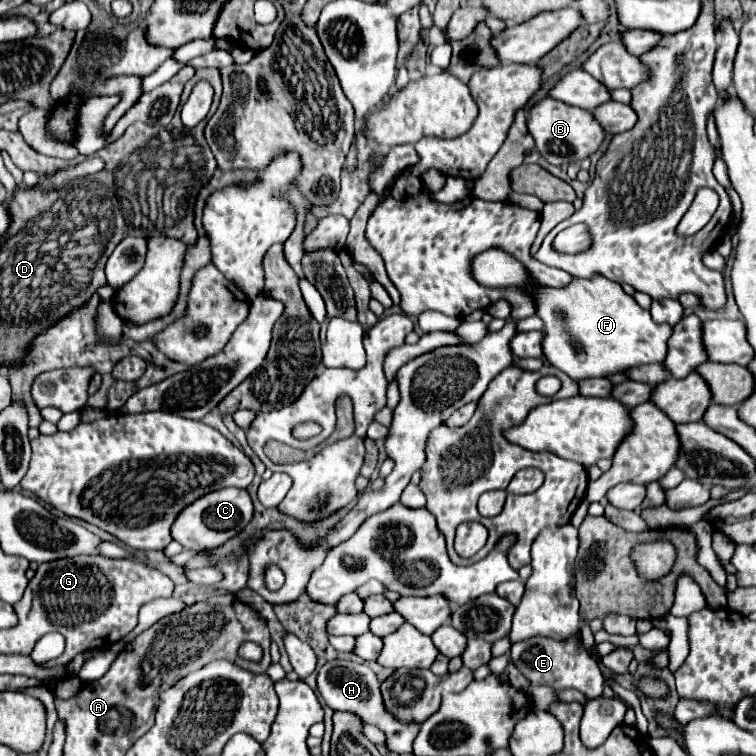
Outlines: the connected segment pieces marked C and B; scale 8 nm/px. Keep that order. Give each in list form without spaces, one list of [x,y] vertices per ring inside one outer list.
[[[220,488],[214,492],[208,492],[206,496],[200,496],[194,500],[194,504],[188,504],[174,520],[170,534],[172,540],[180,542],[184,548],[190,550],[202,550],[202,548],[218,548],[232,536],[236,536],[240,530],[246,528],[246,524],[252,518],[252,500],[246,490],[238,488]]]
[[[552,98],[538,100],[530,108],[526,122],[528,122],[528,132],[532,134],[532,138],[536,142],[536,150],[554,166],[582,162],[592,152],[596,152],[600,142],[604,140],[604,132],[602,132],[600,124],[592,118],[590,110],[574,108],[574,106],[568,106],[564,102],[552,100]]]

